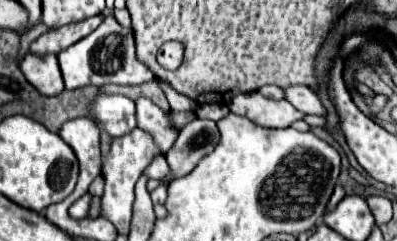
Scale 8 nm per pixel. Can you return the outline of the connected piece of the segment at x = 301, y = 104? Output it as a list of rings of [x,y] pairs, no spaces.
[[[291,84],[291,86],[283,88],[283,92],[285,92],[285,100],[291,102],[299,112],[303,112],[303,114],[317,114],[317,116],[325,114],[323,104],[319,102],[317,94],[309,86]]]

